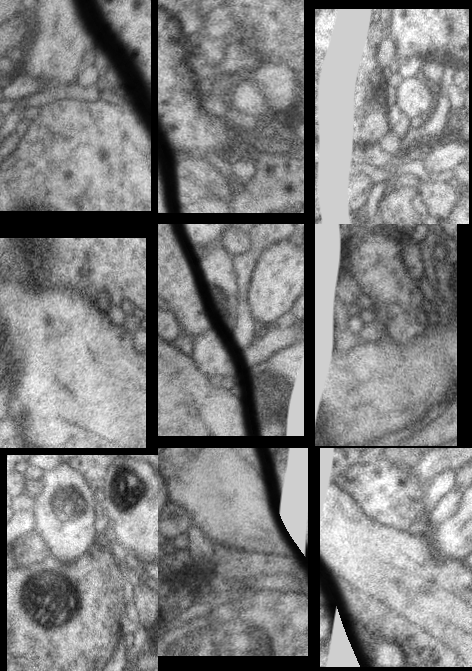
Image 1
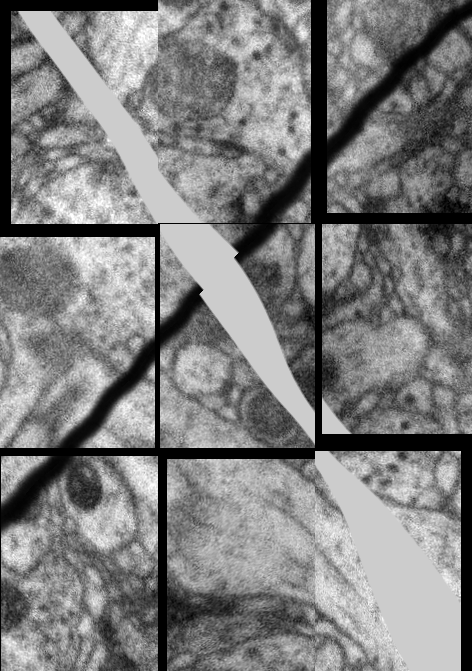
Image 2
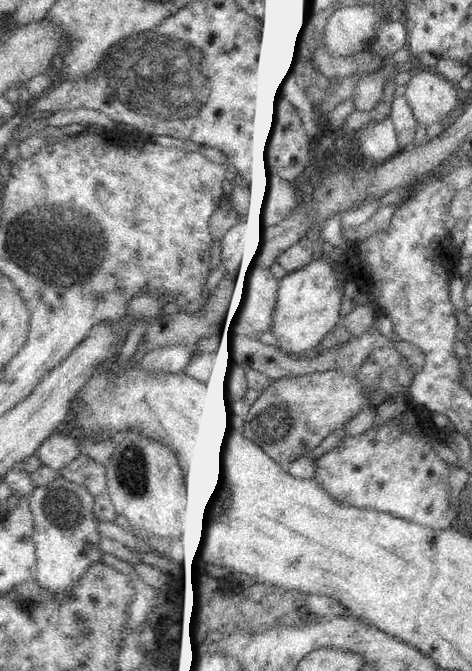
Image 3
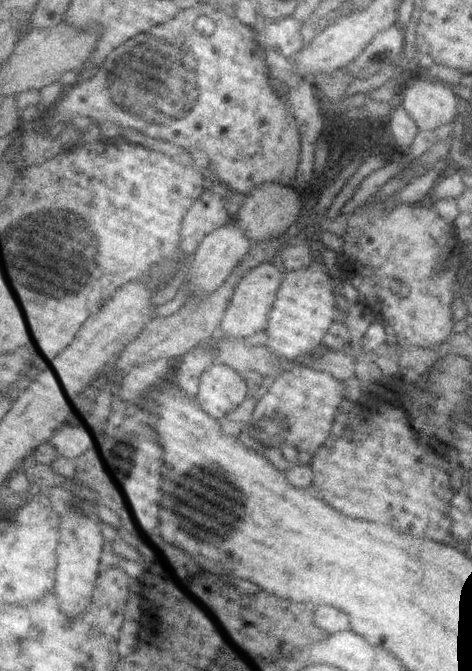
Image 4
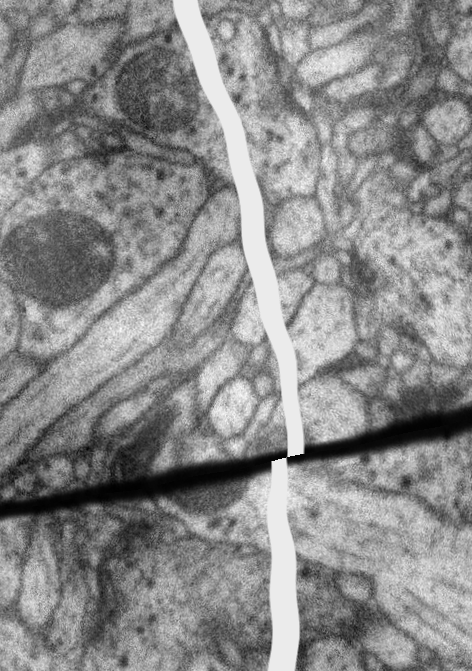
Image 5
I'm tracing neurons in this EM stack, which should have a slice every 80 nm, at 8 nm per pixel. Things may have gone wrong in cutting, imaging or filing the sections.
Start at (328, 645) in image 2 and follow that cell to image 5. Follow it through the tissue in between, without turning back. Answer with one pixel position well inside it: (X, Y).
(331, 668)

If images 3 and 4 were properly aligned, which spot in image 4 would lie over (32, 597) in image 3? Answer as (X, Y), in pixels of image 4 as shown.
(52, 594)

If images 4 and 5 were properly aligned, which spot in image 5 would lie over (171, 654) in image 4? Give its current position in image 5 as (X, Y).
(133, 643)

